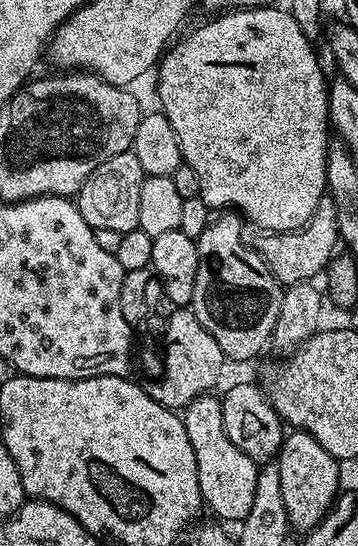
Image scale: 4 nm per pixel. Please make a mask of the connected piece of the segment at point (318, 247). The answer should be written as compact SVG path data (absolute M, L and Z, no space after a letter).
M325 195L318 203L312 218L300 229L291 229L285 233L264 231L259 236L260 238L254 241L254 248L268 262L270 271L276 276L281 286L287 287L311 282L312 276L319 269L321 272L337 252L336 243L338 245L340 233L335 203L330 196Z

